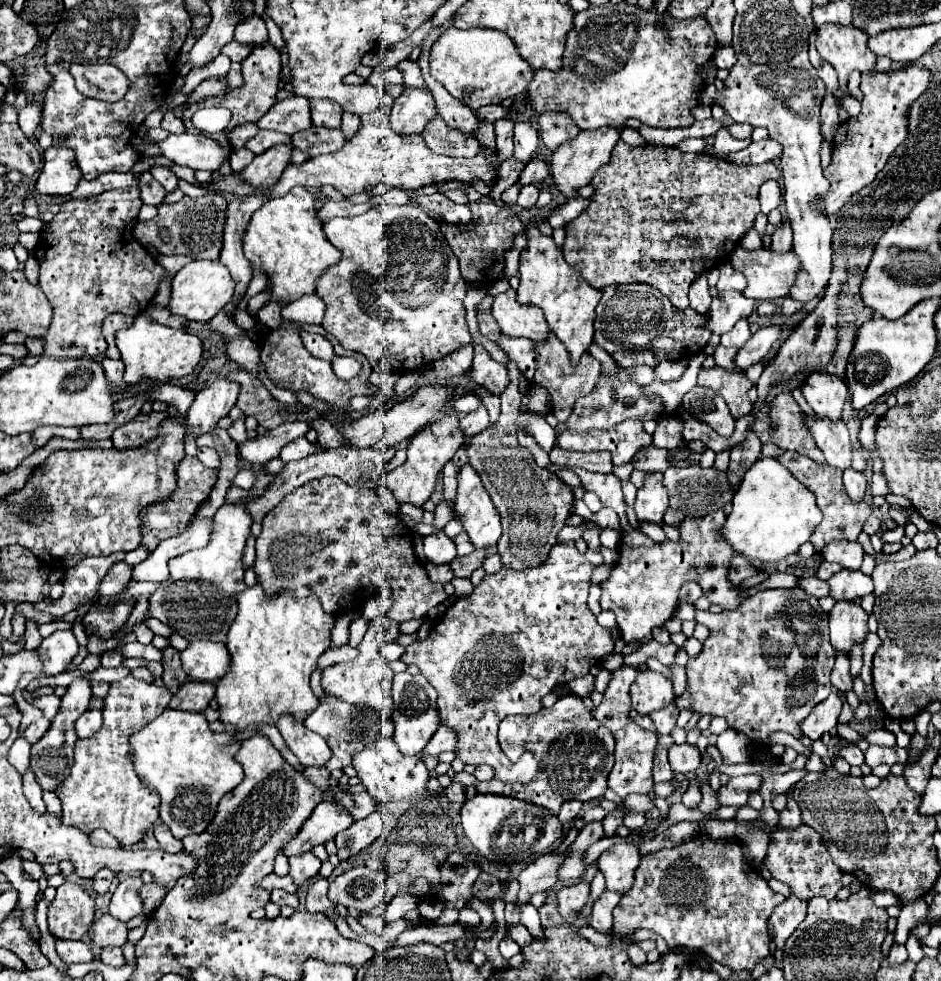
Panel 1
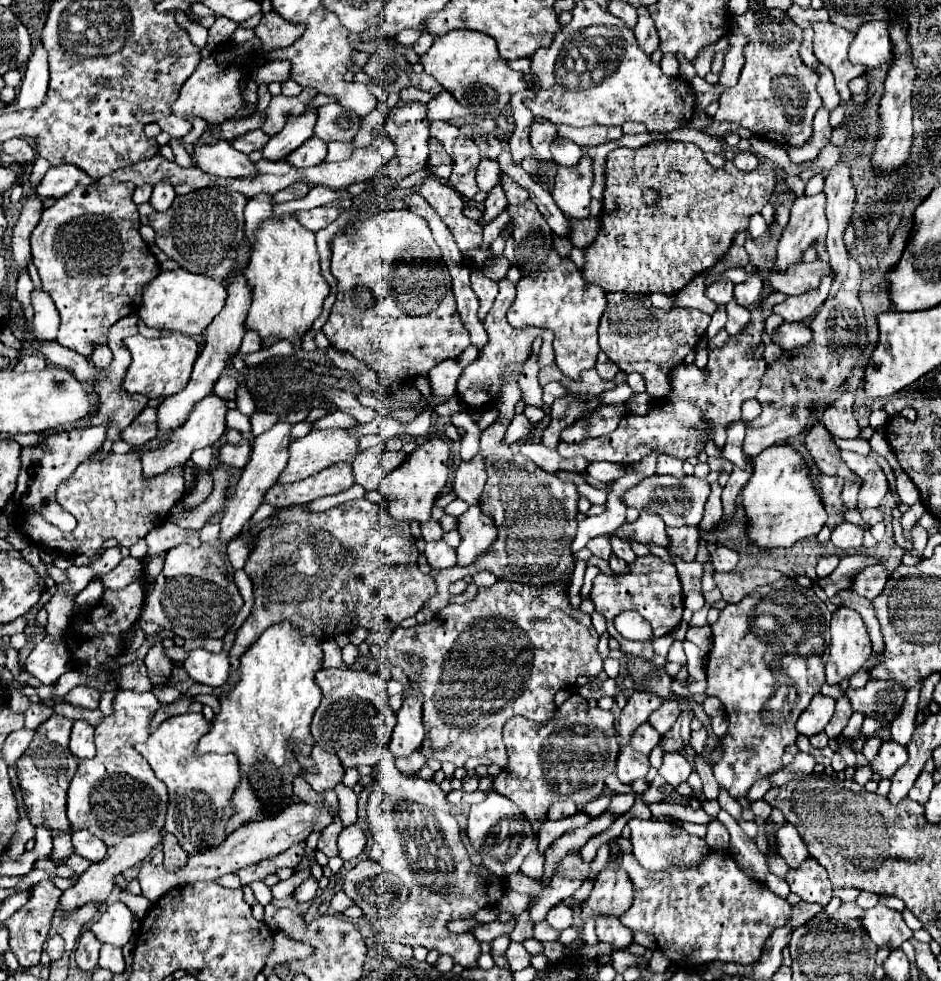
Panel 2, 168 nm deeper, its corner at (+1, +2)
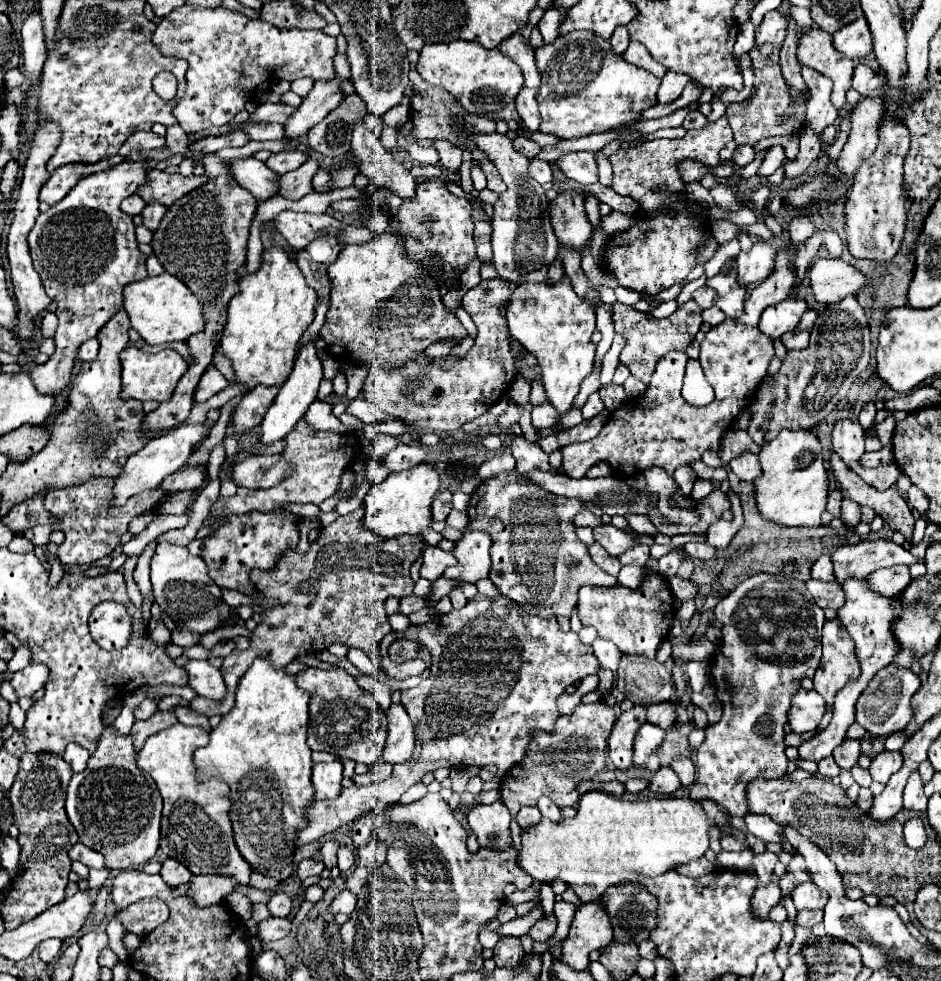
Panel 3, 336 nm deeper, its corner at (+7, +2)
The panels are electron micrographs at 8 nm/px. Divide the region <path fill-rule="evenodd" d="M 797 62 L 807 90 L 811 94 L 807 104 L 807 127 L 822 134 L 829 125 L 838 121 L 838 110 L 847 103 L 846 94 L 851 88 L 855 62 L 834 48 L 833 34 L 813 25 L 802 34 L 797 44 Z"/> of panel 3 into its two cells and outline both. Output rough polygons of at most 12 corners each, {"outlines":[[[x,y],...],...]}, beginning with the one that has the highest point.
{"outlines":[[[815,25],[797,44],[797,62],[832,79],[836,110],[847,103],[856,63]],[[807,65],[807,127],[822,134],[838,121],[833,81]]]}

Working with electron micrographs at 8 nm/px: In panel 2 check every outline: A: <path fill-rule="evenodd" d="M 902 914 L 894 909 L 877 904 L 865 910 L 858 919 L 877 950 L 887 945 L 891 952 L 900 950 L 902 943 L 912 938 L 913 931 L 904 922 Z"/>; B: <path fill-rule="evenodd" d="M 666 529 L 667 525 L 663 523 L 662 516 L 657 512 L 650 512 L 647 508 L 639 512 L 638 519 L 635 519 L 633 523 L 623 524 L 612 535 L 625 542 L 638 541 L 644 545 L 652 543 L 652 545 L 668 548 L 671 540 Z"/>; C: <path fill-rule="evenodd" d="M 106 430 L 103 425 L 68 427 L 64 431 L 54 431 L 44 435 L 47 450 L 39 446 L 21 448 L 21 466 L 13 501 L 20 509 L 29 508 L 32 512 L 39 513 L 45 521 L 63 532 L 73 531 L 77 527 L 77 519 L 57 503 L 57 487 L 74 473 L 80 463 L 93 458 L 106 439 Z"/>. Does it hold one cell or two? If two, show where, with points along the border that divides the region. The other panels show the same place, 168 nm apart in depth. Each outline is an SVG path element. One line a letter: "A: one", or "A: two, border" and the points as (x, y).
A: one
B: one
C: one

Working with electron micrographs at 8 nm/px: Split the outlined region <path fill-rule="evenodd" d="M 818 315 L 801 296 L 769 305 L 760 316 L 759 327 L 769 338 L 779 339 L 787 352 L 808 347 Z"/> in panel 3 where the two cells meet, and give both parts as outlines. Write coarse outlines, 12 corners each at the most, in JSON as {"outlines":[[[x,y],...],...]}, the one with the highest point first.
{"outlines":[[[801,296],[769,305],[759,327],[769,338],[793,331],[809,310]],[[811,307],[781,335],[787,352],[808,347],[818,315]]]}

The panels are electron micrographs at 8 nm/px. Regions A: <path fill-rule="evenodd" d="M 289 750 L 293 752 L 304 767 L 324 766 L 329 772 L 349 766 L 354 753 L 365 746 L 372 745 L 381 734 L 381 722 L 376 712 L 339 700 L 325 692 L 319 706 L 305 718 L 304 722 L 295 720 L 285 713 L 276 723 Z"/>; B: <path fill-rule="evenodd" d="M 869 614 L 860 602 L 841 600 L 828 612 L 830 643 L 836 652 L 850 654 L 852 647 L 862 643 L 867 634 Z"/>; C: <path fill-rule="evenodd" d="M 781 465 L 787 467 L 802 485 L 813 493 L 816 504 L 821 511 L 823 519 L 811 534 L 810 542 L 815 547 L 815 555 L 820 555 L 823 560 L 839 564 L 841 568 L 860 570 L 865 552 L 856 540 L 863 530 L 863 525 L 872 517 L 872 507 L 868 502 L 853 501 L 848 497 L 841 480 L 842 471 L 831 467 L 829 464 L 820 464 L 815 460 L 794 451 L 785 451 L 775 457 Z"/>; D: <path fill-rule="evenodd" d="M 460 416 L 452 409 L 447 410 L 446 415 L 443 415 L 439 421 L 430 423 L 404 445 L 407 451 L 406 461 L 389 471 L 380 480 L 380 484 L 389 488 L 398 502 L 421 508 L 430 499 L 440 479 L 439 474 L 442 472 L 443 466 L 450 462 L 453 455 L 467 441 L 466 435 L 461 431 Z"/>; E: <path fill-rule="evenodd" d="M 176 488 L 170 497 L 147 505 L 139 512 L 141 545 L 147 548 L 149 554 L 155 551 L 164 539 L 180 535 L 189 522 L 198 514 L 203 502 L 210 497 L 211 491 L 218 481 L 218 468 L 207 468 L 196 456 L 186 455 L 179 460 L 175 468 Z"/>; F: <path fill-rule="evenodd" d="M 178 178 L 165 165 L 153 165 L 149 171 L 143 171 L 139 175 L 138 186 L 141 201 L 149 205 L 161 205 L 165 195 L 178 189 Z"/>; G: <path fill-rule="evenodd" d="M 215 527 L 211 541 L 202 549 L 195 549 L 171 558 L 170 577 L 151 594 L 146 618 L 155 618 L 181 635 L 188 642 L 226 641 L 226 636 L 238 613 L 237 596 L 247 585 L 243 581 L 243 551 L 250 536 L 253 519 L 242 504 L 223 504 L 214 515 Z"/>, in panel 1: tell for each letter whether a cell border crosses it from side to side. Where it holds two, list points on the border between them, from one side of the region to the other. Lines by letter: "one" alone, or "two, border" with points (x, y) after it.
A: two, border (304, 722), (310, 730), (320, 735), (331, 752), (325, 765)
B: one
C: two, border (855, 541), (845, 539), (831, 540), (822, 548), (820, 554)
D: one
E: one
F: two, border (149, 171), (158, 182), (168, 191)
G: one

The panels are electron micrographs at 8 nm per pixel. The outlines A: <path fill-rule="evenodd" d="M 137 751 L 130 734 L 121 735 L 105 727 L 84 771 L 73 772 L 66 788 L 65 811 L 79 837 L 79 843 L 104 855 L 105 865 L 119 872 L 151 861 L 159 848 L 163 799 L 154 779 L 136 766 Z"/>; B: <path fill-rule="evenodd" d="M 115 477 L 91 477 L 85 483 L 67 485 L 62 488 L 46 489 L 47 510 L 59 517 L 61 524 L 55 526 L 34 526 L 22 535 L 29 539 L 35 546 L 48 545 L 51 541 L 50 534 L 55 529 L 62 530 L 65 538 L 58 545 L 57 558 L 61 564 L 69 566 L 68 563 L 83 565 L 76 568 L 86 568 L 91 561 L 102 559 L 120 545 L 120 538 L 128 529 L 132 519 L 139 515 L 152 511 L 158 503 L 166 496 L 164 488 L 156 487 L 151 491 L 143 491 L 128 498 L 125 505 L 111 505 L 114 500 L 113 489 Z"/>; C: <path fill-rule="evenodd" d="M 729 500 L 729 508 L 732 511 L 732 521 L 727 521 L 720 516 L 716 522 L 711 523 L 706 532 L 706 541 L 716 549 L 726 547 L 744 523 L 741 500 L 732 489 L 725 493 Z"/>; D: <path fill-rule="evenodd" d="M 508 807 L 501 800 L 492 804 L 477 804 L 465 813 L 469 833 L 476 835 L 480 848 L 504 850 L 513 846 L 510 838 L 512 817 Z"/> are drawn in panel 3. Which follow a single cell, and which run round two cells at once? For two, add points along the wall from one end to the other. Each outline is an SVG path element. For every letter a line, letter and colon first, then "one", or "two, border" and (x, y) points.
A: one
B: one
C: one
D: one

